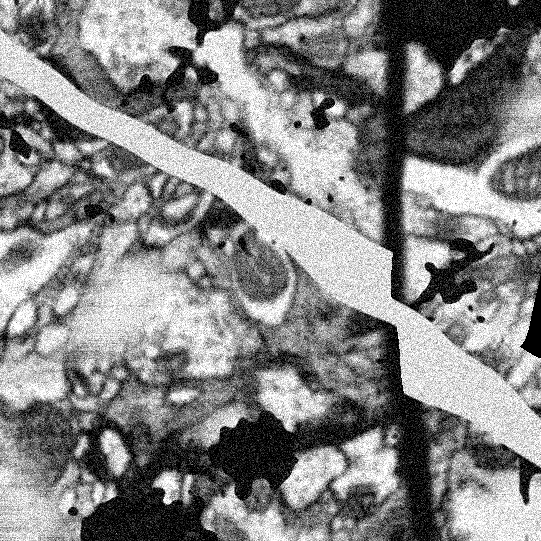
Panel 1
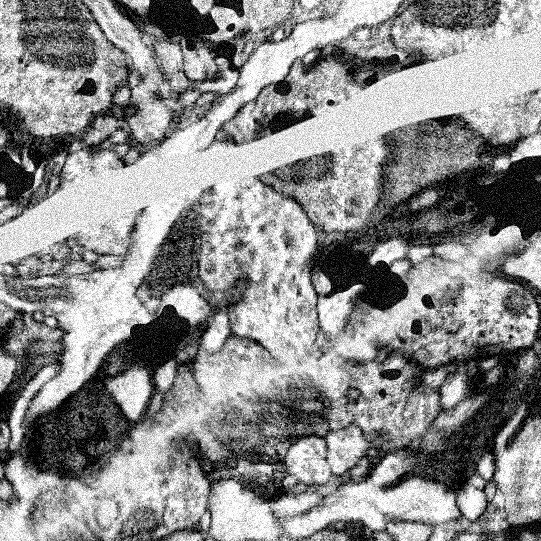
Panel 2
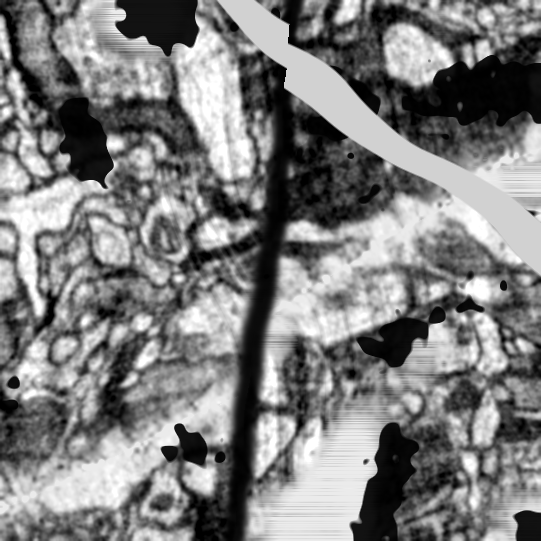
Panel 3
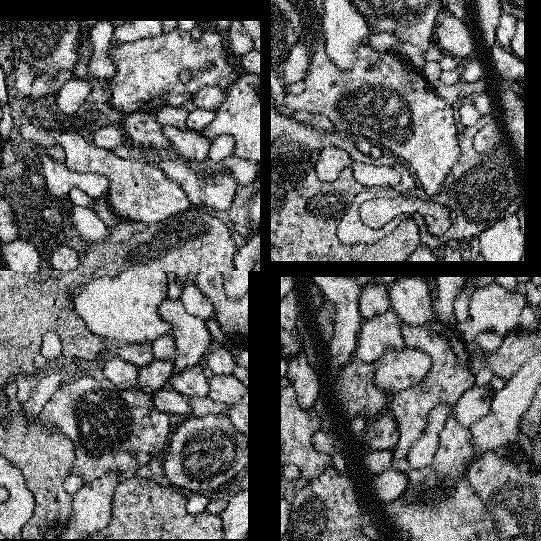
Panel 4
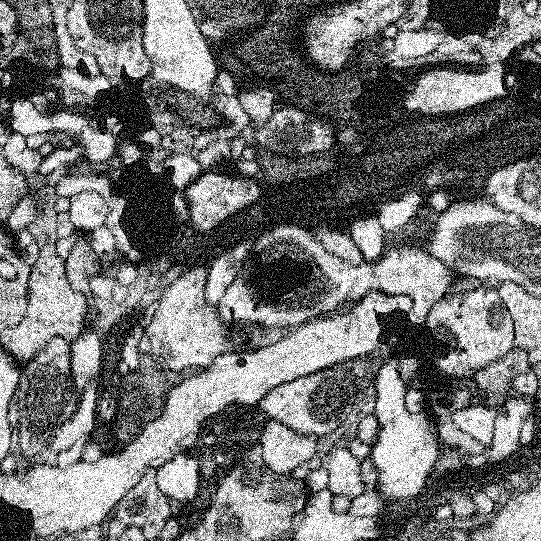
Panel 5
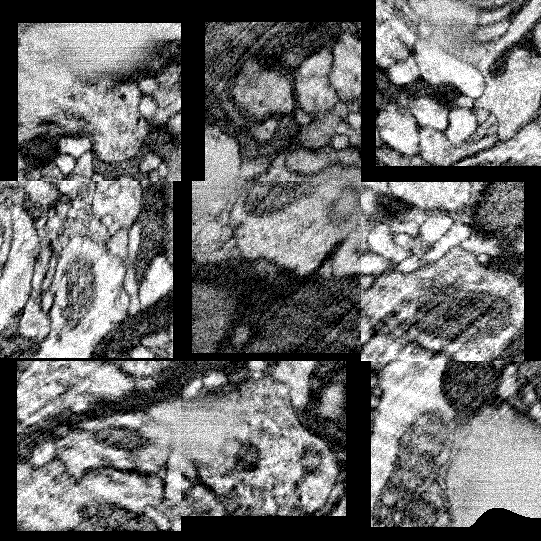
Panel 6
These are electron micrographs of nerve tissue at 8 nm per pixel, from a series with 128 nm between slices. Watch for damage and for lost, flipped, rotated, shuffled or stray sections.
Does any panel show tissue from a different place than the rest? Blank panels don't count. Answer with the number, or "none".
4

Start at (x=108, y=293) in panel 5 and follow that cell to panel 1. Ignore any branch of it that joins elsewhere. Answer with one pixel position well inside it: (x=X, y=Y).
(x=85, y=366)

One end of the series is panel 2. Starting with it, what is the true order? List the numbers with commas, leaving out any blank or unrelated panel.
2, 6, 5, 3, 1

